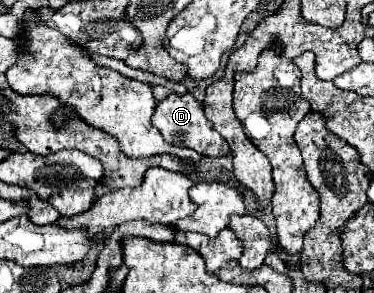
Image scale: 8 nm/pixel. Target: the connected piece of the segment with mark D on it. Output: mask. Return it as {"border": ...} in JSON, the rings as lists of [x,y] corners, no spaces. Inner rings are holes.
{"border":[[[176,93],[168,95],[156,107],[152,123],[154,123],[154,127],[160,129],[160,133],[164,135],[164,139],[170,141],[170,143],[174,143],[174,145],[190,147],[190,149],[194,149],[194,151],[198,151],[200,155],[206,155],[206,157],[224,157],[224,155],[230,153],[228,143],[214,129],[214,125],[206,119],[204,105],[200,101],[196,101],[190,93],[186,93],[186,95],[176,95]]]}

